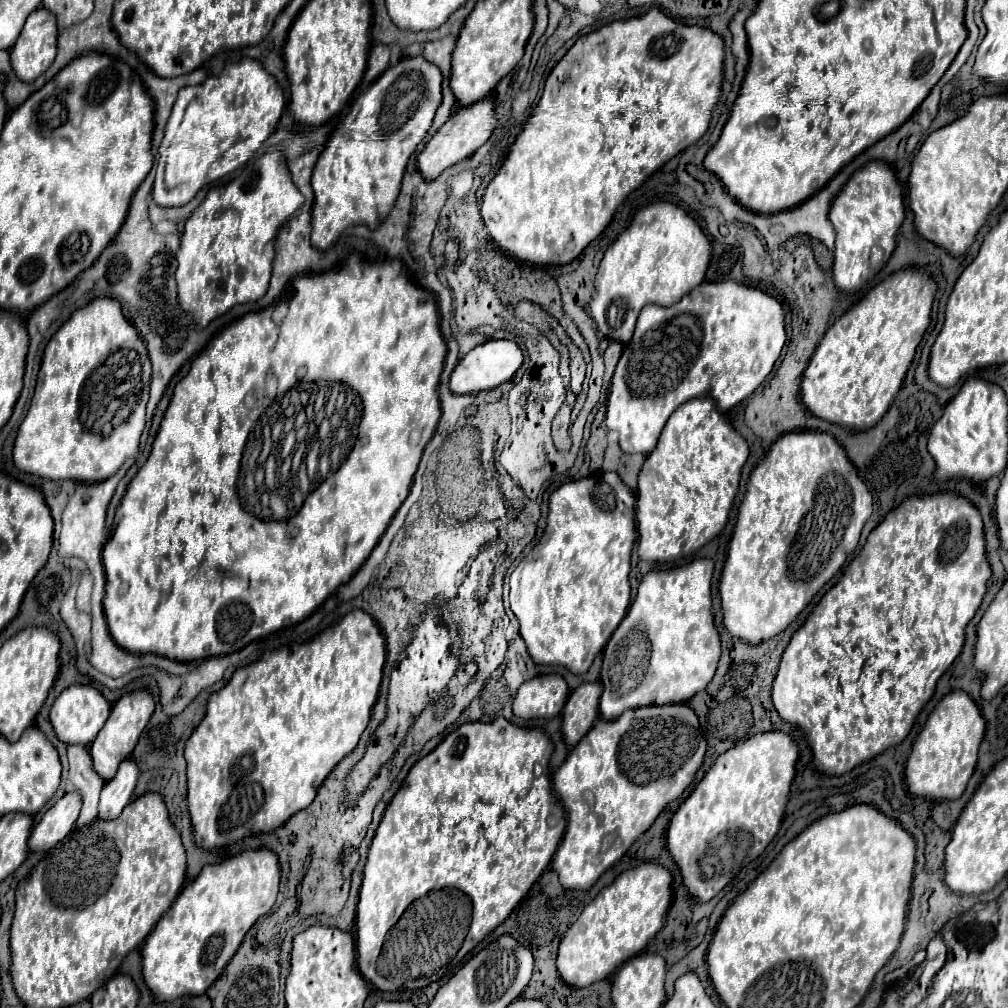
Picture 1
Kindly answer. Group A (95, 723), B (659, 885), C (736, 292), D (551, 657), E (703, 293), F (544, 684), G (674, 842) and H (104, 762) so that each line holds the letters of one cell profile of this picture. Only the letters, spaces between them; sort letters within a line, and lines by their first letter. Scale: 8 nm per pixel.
A
B
C E
D
F
G
H

